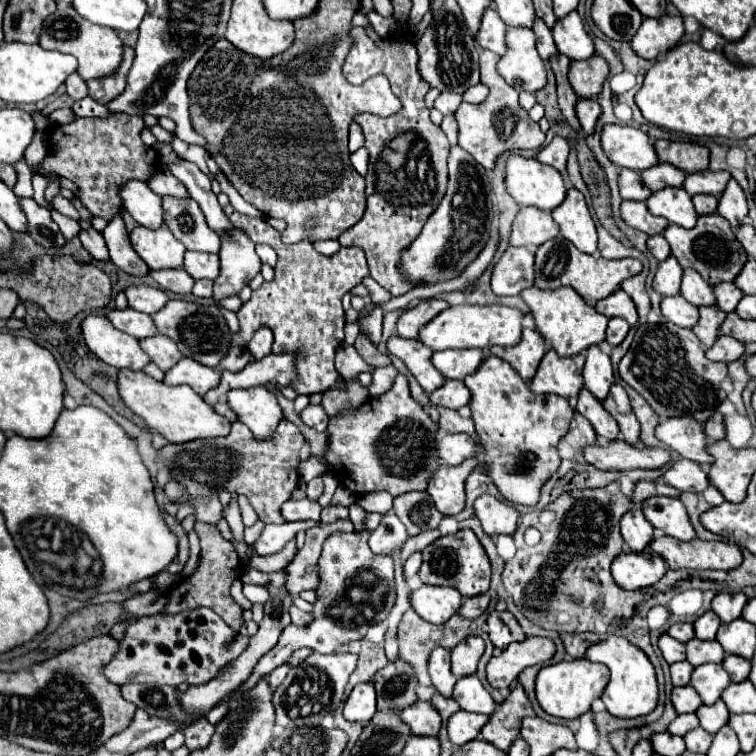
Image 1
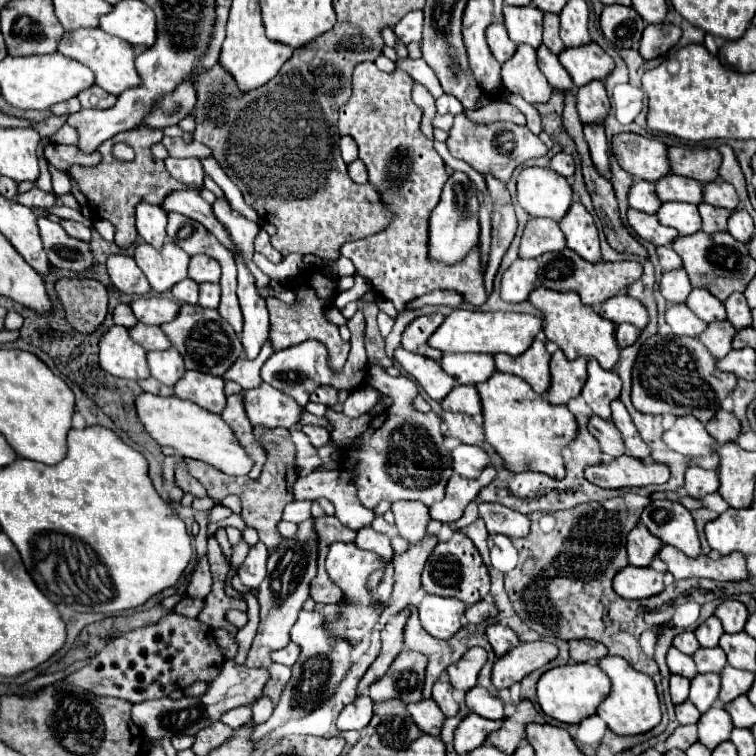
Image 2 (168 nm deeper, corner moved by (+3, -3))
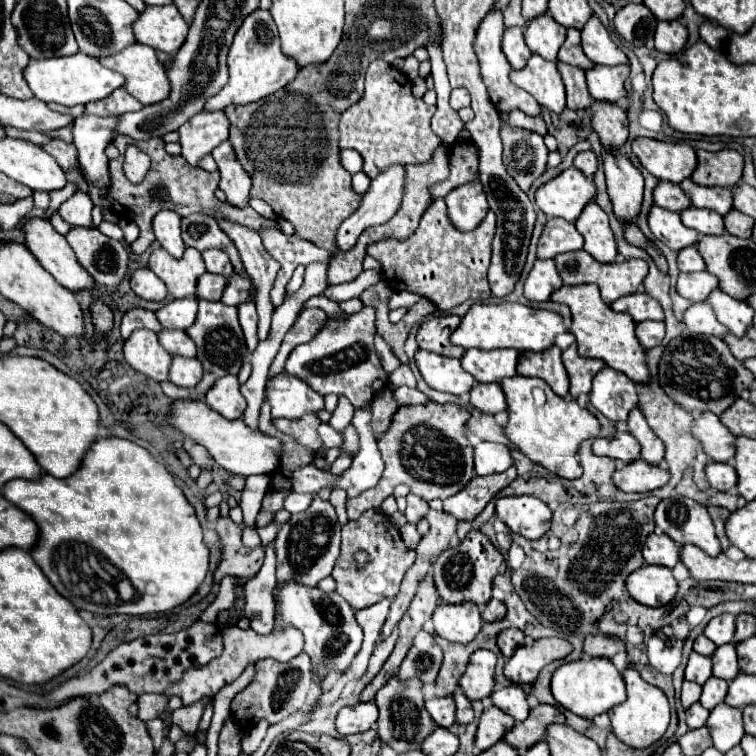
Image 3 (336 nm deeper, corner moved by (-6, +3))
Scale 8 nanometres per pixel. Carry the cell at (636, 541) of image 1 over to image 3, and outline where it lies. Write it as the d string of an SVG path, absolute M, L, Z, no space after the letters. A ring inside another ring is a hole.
M651 532L643 546L643 558L647 564L663 564L673 568L679 562L679 548L663 532Z

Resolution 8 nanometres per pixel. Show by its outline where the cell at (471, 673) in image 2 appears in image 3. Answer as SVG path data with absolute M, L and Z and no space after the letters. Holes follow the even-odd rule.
M491 650L473 652L467 670L459 680L459 686L469 700L481 700L491 694L495 664L497 664L495 652Z

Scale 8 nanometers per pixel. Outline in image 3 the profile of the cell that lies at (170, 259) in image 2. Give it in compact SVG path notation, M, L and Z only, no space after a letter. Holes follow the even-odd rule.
M165 248L151 252L149 268L165 282L173 298L187 298L195 294L197 278L205 272L201 252L195 248L185 248L183 258L173 258Z

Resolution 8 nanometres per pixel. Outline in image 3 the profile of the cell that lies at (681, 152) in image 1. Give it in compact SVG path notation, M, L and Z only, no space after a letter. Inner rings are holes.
M725 148L719 152L697 150L697 168L691 176L701 186L731 188L739 182L743 172L743 156L737 150Z

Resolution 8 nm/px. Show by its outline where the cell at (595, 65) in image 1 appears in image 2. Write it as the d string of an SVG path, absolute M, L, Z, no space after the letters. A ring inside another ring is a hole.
M590 82L588 86L578 88L576 100L582 124L604 124L610 110L610 100L602 82Z

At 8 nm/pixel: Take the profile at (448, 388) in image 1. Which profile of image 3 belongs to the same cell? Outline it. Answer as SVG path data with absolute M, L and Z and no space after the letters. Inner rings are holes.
M475 384L469 392L469 404L485 414L497 414L507 408L501 384Z

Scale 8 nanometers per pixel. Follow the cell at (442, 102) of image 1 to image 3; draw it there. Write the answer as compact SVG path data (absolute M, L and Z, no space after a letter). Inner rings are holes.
M455 88L451 92L451 108L461 110L461 108L465 108L469 104L471 104L471 96L469 96L469 92L465 88Z

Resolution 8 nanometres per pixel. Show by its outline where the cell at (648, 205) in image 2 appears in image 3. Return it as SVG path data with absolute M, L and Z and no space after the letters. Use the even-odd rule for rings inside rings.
M659 180L659 184L653 190L653 202L661 208L681 212L681 208L689 208L689 198L685 198L685 192L681 192L679 184Z

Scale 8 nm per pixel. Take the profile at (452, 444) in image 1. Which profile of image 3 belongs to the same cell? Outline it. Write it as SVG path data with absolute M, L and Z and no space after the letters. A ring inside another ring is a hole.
M479 442L475 446L473 458L475 458L475 472L481 476L503 472L509 466L513 466L513 458L509 454L509 448L495 444L495 442Z

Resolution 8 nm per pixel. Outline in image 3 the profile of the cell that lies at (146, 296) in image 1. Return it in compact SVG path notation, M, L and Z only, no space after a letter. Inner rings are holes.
M175 298L163 304L157 312L157 320L163 328L179 328L185 330L193 324L197 316L197 298Z

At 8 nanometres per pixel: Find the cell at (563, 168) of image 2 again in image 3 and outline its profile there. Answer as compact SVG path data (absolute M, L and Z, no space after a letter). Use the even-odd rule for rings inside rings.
M579 152L575 156L575 160L573 160L573 166L577 170L581 170L585 176L591 178L595 174L595 170L597 170L597 158L595 158L593 152Z

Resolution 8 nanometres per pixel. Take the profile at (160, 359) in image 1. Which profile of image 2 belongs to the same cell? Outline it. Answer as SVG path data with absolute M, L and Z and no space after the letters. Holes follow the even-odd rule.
M176 348L164 352L148 352L148 366L150 374L166 386L174 386L186 372L184 360L176 352Z

